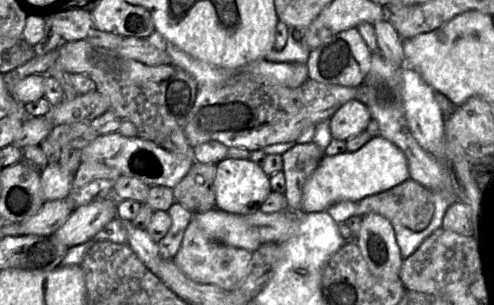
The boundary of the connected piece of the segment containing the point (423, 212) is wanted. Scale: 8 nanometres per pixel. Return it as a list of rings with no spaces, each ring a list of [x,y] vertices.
[[[412,178],[389,190],[368,196],[359,201],[340,201],[330,206],[326,212],[338,223],[352,216],[376,213],[387,218],[395,231],[396,240],[403,258],[413,254],[422,242],[436,229],[443,226],[443,217],[455,199],[454,194],[431,191]]]

